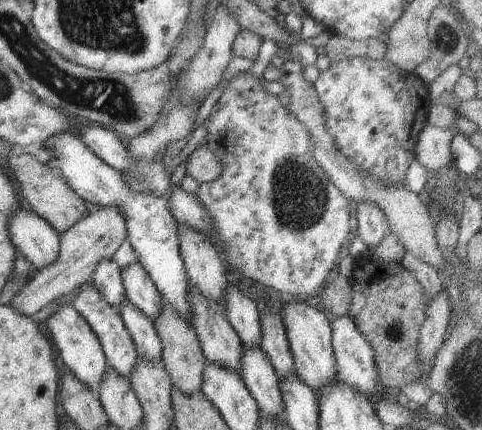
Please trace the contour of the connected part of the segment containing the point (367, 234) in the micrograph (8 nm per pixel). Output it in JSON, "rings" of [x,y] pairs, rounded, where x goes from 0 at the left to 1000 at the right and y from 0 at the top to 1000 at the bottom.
{"rings":[[[766,465],[745,470],[739,516],[741,544],[766,579],[770,572],[780,572],[809,537],[805,505],[795,495],[795,488],[784,484],[780,472]]]}

